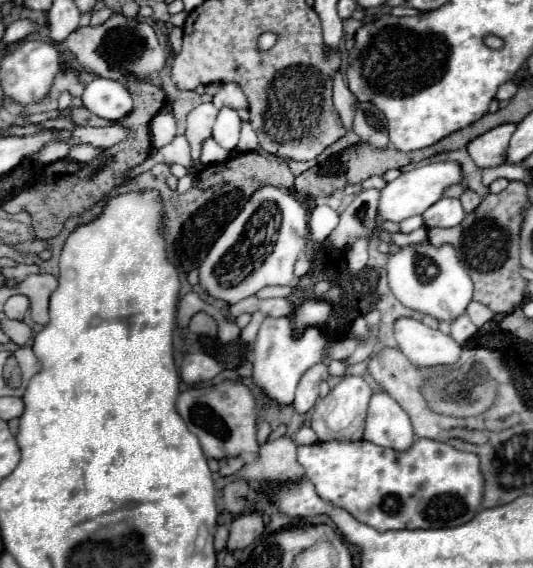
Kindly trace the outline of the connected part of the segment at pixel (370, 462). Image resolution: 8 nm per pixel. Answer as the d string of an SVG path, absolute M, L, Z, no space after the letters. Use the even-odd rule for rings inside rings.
M417 439L407 451L379 447L371 441L315 443L299 447L299 463L321 499L343 507L377 531L469 523L481 509L485 491L479 457L433 439Z

